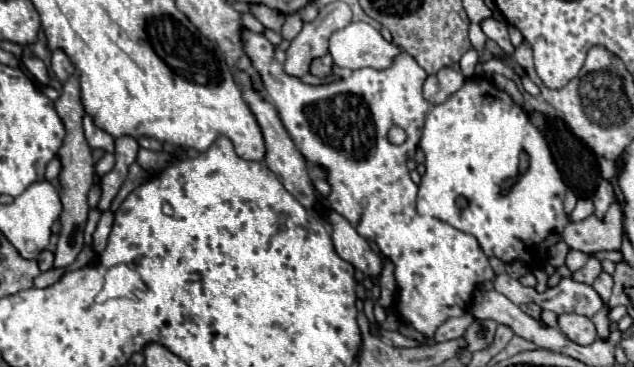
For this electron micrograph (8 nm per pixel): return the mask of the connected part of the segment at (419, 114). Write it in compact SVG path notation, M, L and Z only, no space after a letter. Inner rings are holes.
M241 27L241 41L245 55L251 59L251 67L261 75L263 91L267 91L269 101L279 111L279 117L295 141L297 149L303 153L307 161L321 167L327 175L327 183L331 185L331 193L327 197L329 205L343 215L361 237L377 243L381 253L389 257L395 265L395 281L399 287L399 303L397 309L401 319L413 325L417 331L436 329L451 317L461 317L471 301L471 293L477 283L485 283L493 279L493 269L489 265L487 255L481 251L481 245L473 235L457 231L439 219L421 217L417 213L417 185L411 181L407 169L407 147L417 145L421 139L421 127L425 127L425 115L431 105L423 97L423 83L427 73L417 65L417 61L409 53L401 53L397 61L385 69L357 69L347 79L339 79L327 85L309 85L297 77L289 77L283 73L281 63L275 59L275 47L261 33L253 33L247 27ZM399 125L407 133L407 143L391 145L387 141L387 131Z

